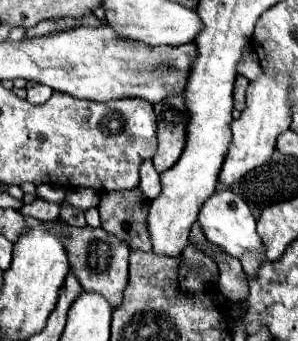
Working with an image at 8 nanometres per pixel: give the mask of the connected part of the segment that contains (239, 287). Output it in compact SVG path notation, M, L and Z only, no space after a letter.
M212 252L212 258L216 260L218 270L220 270L218 290L230 302L244 300L244 296L248 294L248 284L246 284L240 260L238 258L230 258L228 254L222 254L222 252Z

